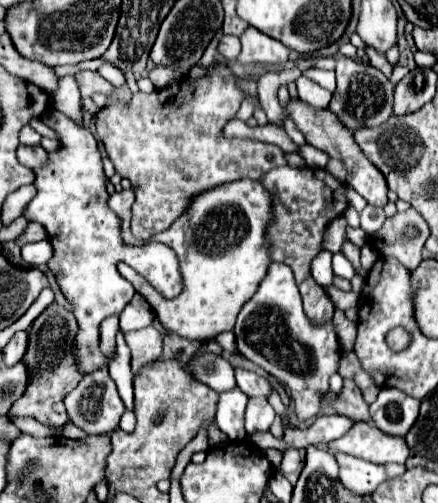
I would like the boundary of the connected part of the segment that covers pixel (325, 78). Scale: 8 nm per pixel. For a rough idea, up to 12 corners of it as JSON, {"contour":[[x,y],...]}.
{"contour":[[305,70],[313,82],[319,82],[329,92],[336,88],[334,71]]}

